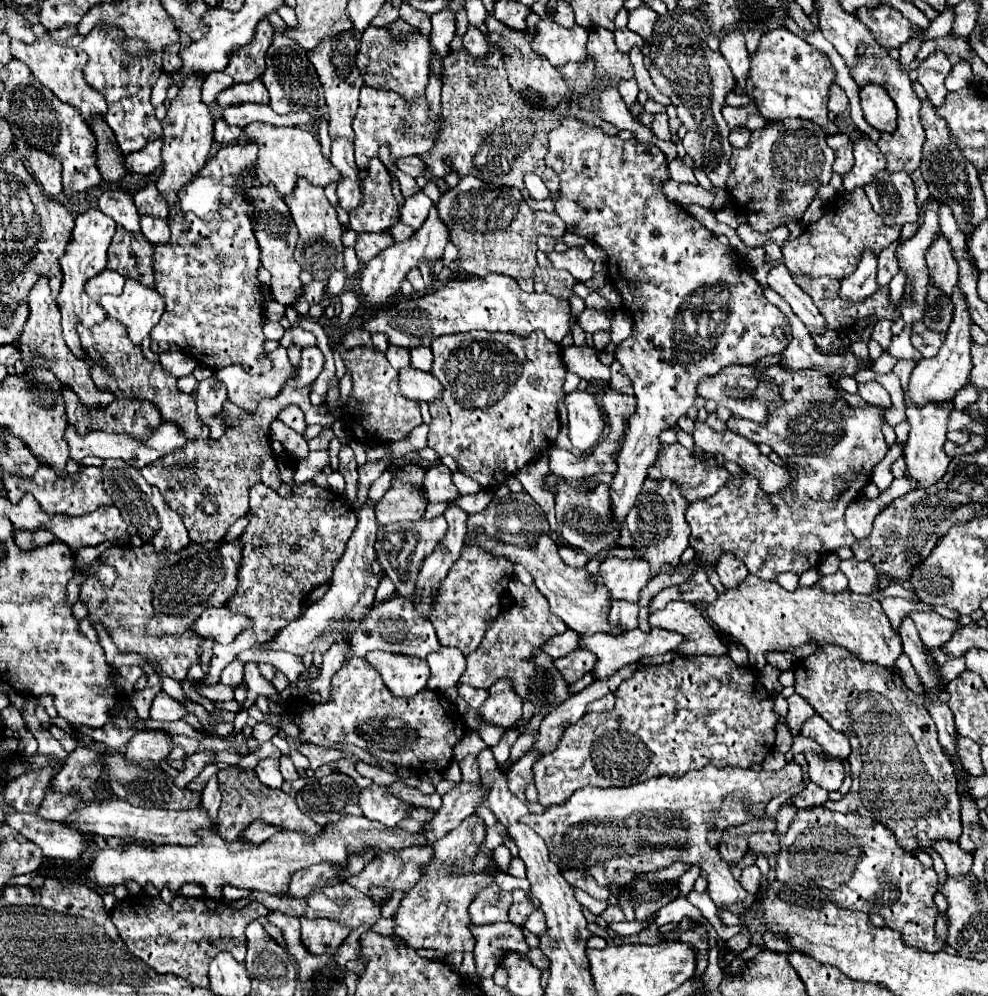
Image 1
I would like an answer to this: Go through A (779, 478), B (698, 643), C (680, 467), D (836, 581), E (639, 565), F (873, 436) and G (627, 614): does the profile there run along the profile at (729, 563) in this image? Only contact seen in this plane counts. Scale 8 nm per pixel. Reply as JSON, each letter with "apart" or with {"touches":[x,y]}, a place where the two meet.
{"A":"apart","B":"apart","C":"apart","D":"apart","E":"apart","F":{"touches":[736,557]},"G":"apart"}

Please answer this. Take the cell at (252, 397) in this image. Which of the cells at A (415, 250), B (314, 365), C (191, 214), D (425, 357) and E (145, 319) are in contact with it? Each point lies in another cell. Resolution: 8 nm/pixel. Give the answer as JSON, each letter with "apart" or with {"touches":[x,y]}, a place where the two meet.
{"A":"apart","B":{"touches":[293,377]},"C":{"touches":[247,369]},"D":"apart","E":"apart"}

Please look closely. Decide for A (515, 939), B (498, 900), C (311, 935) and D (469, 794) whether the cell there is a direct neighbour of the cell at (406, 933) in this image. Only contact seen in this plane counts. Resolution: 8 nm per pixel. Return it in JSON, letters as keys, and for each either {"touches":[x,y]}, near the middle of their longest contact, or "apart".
{"A":{"touches":[473,936]},"B":{"touches":[475,897]},"C":"apart","D":{"touches":[453,828]}}

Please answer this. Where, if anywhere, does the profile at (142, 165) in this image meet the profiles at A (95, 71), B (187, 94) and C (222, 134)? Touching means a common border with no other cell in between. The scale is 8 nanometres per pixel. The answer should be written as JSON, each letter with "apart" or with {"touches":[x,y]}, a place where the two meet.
{"A":{"touches":[143,147]},"B":{"touches":[161,151]},"C":"apart"}

